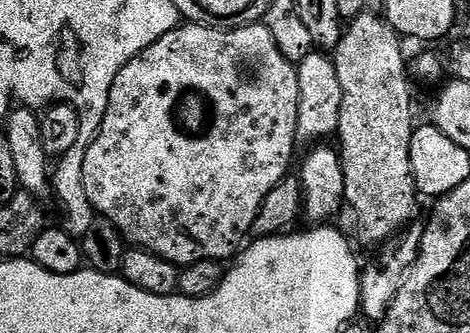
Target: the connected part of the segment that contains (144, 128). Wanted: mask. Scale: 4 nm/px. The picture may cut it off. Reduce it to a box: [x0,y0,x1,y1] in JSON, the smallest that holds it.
[83,22,299,266]

